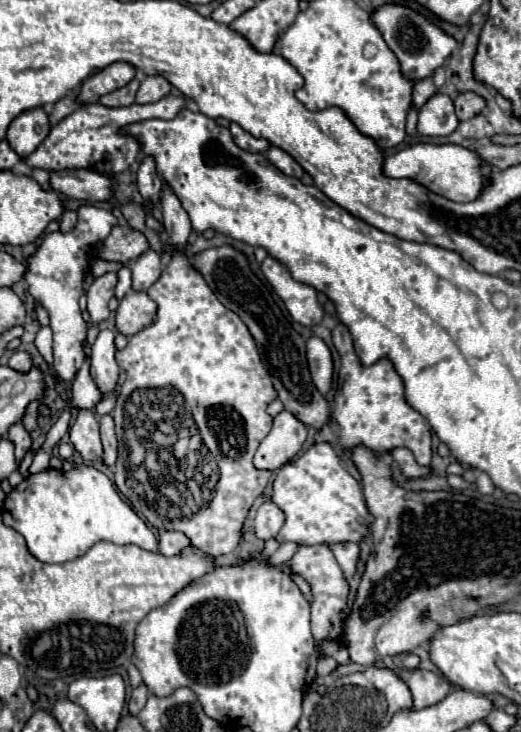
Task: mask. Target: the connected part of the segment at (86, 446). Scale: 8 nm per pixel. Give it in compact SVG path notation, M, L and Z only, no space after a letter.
M79 411L71 431L71 443L85 461L103 461L103 445L99 439L99 421L93 411Z

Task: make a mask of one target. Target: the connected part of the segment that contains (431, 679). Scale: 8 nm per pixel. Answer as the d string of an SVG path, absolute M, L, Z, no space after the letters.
M415 669L407 679L407 687L413 695L413 709L425 709L439 703L449 693L449 683L433 671Z

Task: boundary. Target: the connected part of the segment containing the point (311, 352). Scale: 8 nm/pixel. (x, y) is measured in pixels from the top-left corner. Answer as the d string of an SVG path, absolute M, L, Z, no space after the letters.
M309 337L307 361L309 361L309 369L313 373L315 387L323 395L327 395L327 391L331 389L331 381L333 381L333 359L331 359L331 351L323 339Z

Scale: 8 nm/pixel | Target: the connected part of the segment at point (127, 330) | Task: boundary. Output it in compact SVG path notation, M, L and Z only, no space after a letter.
M129 291L117 309L117 331L131 337L155 321L155 301L147 293Z

